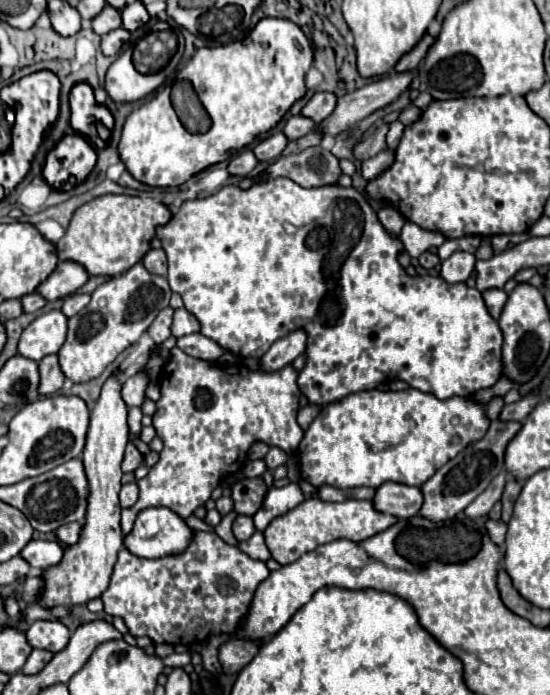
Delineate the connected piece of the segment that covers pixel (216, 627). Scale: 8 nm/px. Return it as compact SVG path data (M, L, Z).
M195 532L191 546L177 556L149 560L149 558L139 558L131 554L127 548L123 548L115 562L109 588L101 594L101 600L105 604L105 612L109 616L121 616L135 638L149 636L155 644L193 644L193 642L207 640L209 636L227 634L229 640L219 646L219 662L223 674L237 674L255 658L259 646L263 644L261 640L239 638L237 630L243 628L257 586L269 574L271 572L265 566L265 562L249 558L237 546L225 544L215 532Z

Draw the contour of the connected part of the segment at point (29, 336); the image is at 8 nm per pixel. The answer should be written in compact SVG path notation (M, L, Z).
M49 310L37 316L21 334L19 354L31 360L41 360L47 354L57 354L67 336L67 316L61 310Z

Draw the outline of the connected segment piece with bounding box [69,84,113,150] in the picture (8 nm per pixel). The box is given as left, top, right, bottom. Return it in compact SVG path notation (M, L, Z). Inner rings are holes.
M77 84L73 86L69 94L71 104L71 128L85 136L97 150L105 148L105 142L97 136L97 124L113 128L113 116L107 110L107 106L97 104L93 96L93 88L89 84Z

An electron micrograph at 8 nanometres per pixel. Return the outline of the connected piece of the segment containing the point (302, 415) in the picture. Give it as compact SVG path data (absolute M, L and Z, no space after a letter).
M307 404L305 408L301 408L299 414L297 414L299 426L301 426L303 430L307 430L307 426L309 426L309 424L313 422L313 418L321 412L321 408L323 408L323 406L319 406L319 404Z

